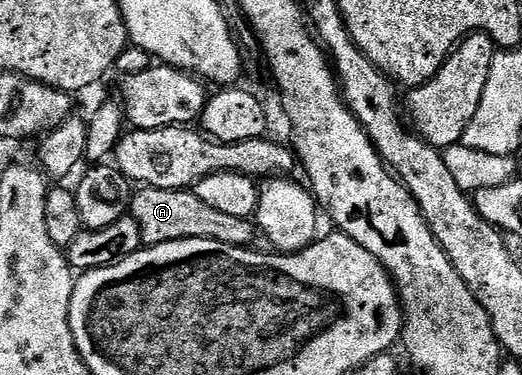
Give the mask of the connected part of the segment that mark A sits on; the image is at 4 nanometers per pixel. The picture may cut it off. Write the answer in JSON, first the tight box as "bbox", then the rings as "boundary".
{"bbox":[130,186,254,246],"boundary":[[[140,186],[131,193],[130,215],[137,220],[141,238],[145,245],[161,244],[182,238],[202,238],[217,240],[223,244],[248,246],[253,243],[254,224],[251,219],[244,219],[234,214],[222,213],[196,196],[195,191],[175,188],[162,190]]]}

